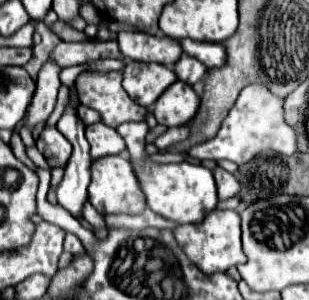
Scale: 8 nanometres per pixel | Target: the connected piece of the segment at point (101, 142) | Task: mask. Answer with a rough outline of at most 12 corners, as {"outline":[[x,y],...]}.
{"outline":[[102,122],[86,126],[92,160],[126,150],[124,138]]}

